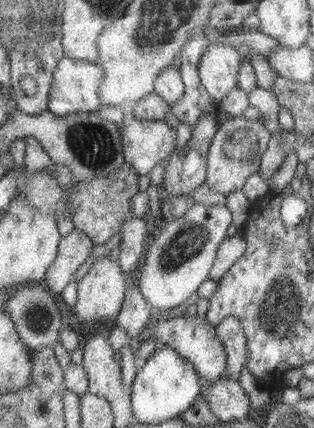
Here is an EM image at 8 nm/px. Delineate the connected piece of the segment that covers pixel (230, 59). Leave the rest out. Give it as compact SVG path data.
M213 41L202 57L199 74L204 87L217 103L238 88L238 73L245 55L228 43Z

